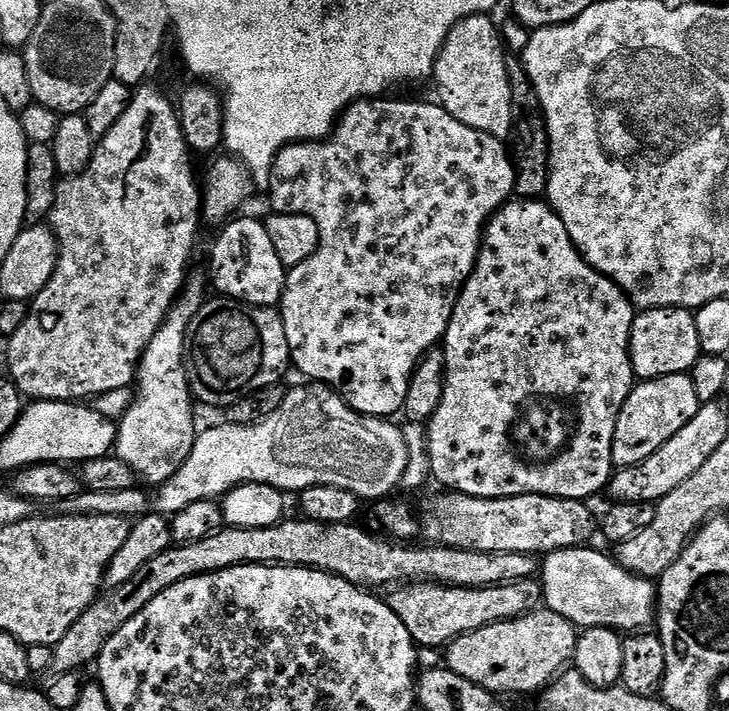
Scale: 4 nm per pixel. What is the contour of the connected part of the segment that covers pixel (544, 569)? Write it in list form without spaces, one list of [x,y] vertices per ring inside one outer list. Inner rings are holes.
[[[576,545],[567,547],[566,550],[558,550],[547,553],[540,564],[540,581],[541,581],[541,597],[543,605],[550,609],[551,612],[561,614],[562,618],[575,625],[577,629],[585,628],[615,628],[619,632],[637,632],[647,629],[655,619],[656,592],[653,583],[643,576],[634,575],[633,572],[627,571],[611,556],[592,548],[593,546]]]

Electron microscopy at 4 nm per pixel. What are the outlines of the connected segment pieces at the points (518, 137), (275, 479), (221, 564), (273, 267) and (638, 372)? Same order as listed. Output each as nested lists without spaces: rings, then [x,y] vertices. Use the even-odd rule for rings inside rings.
[[[512,54],[505,62],[509,75],[510,94],[512,95],[512,132],[510,155],[516,170],[515,195],[520,198],[540,198],[548,186],[548,132],[544,128],[544,118],[540,114],[540,103],[528,75],[524,72],[524,62],[519,55]]]
[[[308,386],[308,387],[312,387],[312,388],[290,389],[289,392],[285,394],[284,401],[281,399],[279,403],[277,403],[276,409],[274,411],[267,413],[267,415],[265,415],[263,418],[257,420],[255,424],[230,424],[227,422],[220,422],[220,425],[218,425],[217,428],[208,428],[205,430],[205,432],[203,429],[203,431],[201,431],[199,435],[197,435],[196,441],[194,442],[194,446],[192,447],[192,449],[190,450],[190,454],[186,458],[186,462],[182,462],[182,466],[180,467],[180,469],[178,469],[176,473],[174,473],[174,475],[172,475],[172,477],[167,480],[167,482],[159,485],[159,487],[155,489],[156,497],[154,497],[152,500],[152,506],[148,506],[148,496],[146,493],[143,492],[143,490],[145,491],[145,489],[143,487],[137,486],[131,488],[130,490],[110,490],[109,492],[90,492],[87,490],[82,490],[81,492],[78,493],[78,495],[74,497],[74,499],[63,501],[62,504],[63,511],[65,513],[75,514],[77,516],[123,516],[125,518],[139,518],[143,516],[145,513],[147,513],[149,511],[149,508],[151,508],[151,511],[153,513],[175,514],[181,512],[182,510],[186,510],[186,506],[190,506],[190,502],[202,502],[203,500],[216,500],[217,498],[223,498],[233,488],[236,488],[246,483],[266,483],[272,487],[276,487],[280,489],[280,491],[284,494],[290,494],[290,492],[293,492],[293,494],[299,494],[303,492],[305,488],[309,488],[310,486],[334,486],[338,490],[346,490],[350,494],[354,494],[355,496],[360,497],[361,501],[364,502],[368,502],[368,500],[380,500],[380,499],[381,499],[380,501],[383,501],[385,498],[388,498],[388,497],[383,498],[383,496],[388,496],[391,494],[392,491],[395,490],[396,487],[398,489],[401,487],[402,481],[404,479],[404,474],[406,472],[406,466],[408,465],[408,447],[406,446],[406,442],[404,441],[401,429],[399,427],[395,428],[395,426],[392,425],[393,421],[391,419],[381,418],[379,416],[361,416],[359,412],[353,412],[352,407],[350,407],[349,404],[347,404],[347,402],[344,401],[342,397],[340,397],[340,395],[337,394],[337,392],[332,391],[332,389],[327,386]]]
[[[284,518],[274,525],[266,525],[258,528],[233,528],[222,526],[214,534],[210,534],[201,540],[192,540],[189,544],[173,543],[162,550],[154,558],[150,558],[140,570],[122,585],[114,586],[101,591],[84,613],[62,634],[62,638],[52,648],[53,673],[80,672],[84,667],[95,665],[100,657],[102,646],[115,634],[134,614],[138,614],[162,590],[170,590],[170,586],[178,586],[186,578],[205,576],[211,572],[221,572],[234,566],[243,564],[270,564],[273,566],[287,566],[290,568],[315,568],[318,572],[328,572],[332,576],[340,576],[346,582],[356,584],[365,590],[380,590],[387,584],[400,586],[405,582],[431,582],[434,584],[449,584],[450,586],[462,586],[463,588],[485,588],[495,584],[508,584],[512,580],[530,580],[537,575],[538,560],[536,556],[527,556],[517,552],[479,552],[478,550],[466,550],[465,548],[446,548],[443,546],[428,546],[432,548],[408,548],[407,543],[393,542],[383,535],[371,536],[364,528],[359,528],[359,523],[347,524],[323,524],[307,518],[289,520]]]
[[[232,218],[223,225],[220,237],[212,248],[212,284],[221,297],[238,300],[241,304],[254,304],[270,308],[280,303],[284,292],[286,269],[278,258],[278,250],[270,242],[264,224],[256,220]]]
[[[645,308],[635,313],[632,321],[632,329],[628,338],[628,358],[632,363],[632,374],[637,381],[657,380],[663,376],[683,376],[691,373],[692,368],[696,365],[696,359],[701,356],[700,343],[698,342],[698,332],[695,315],[687,308]]]

